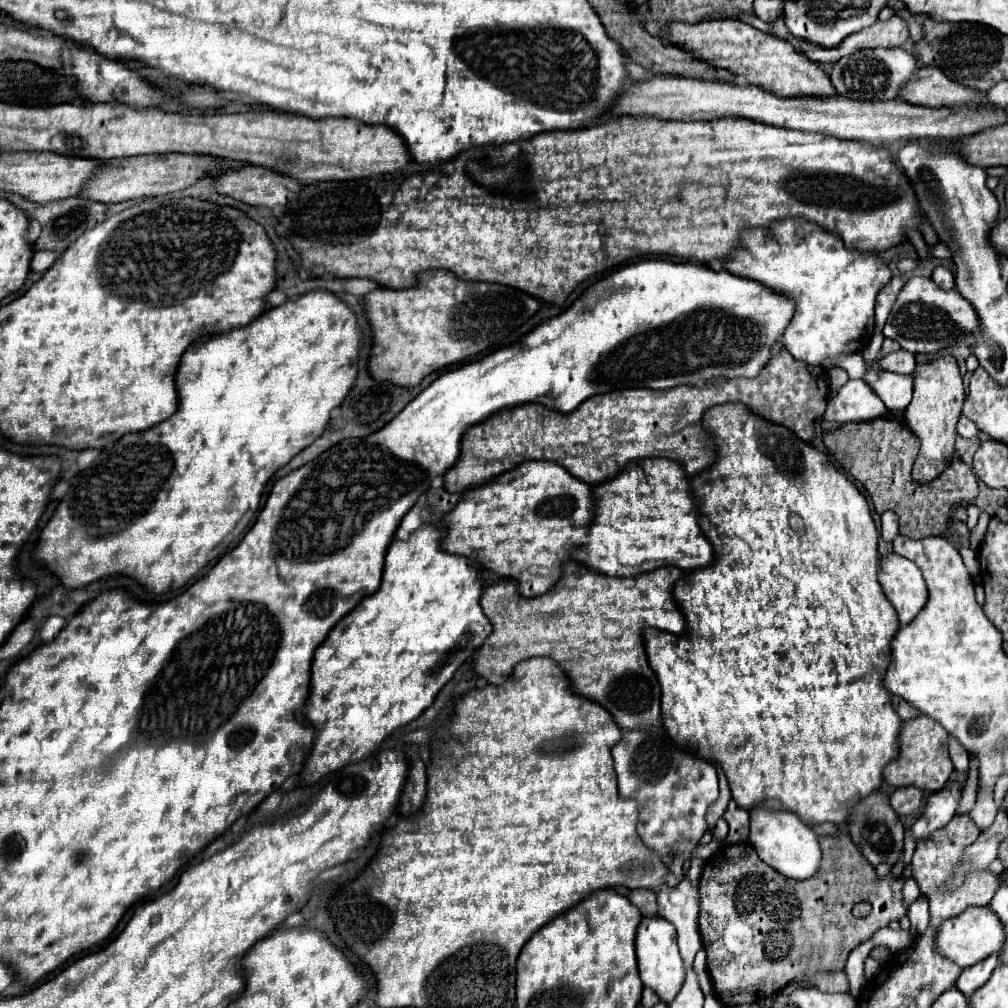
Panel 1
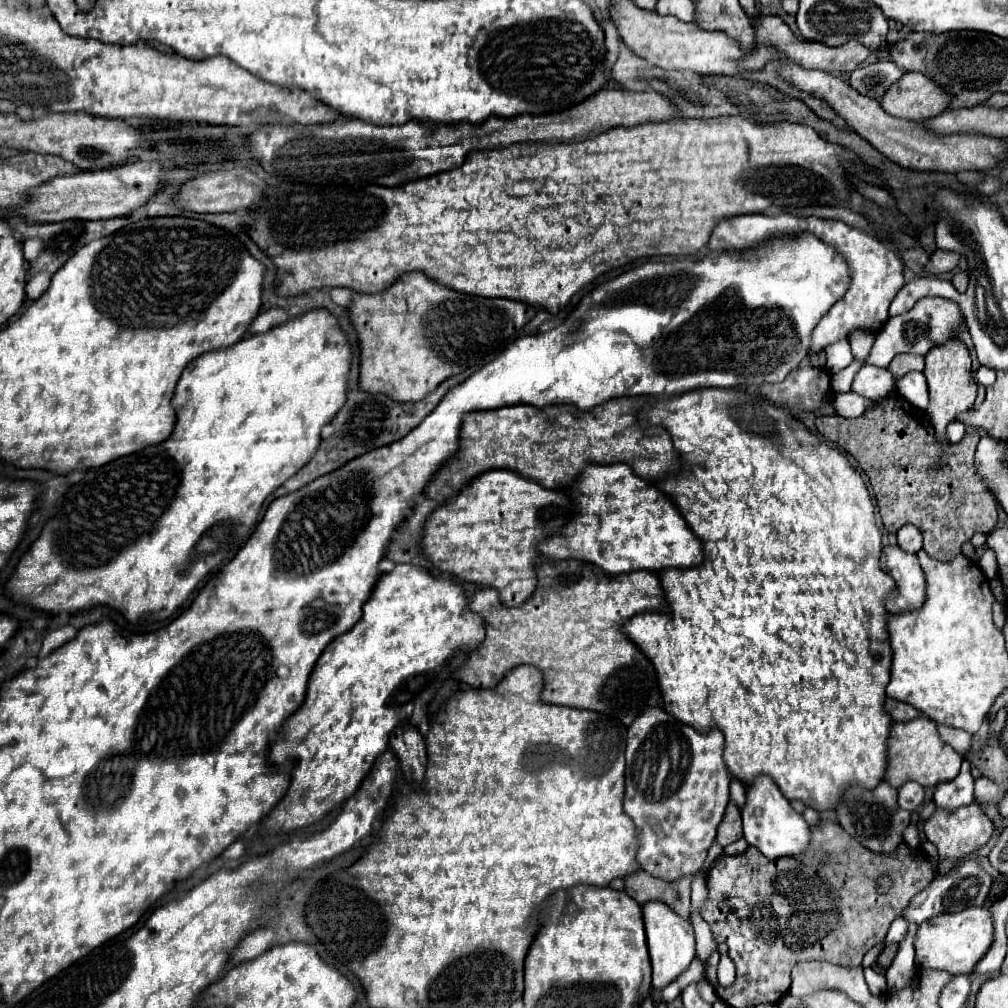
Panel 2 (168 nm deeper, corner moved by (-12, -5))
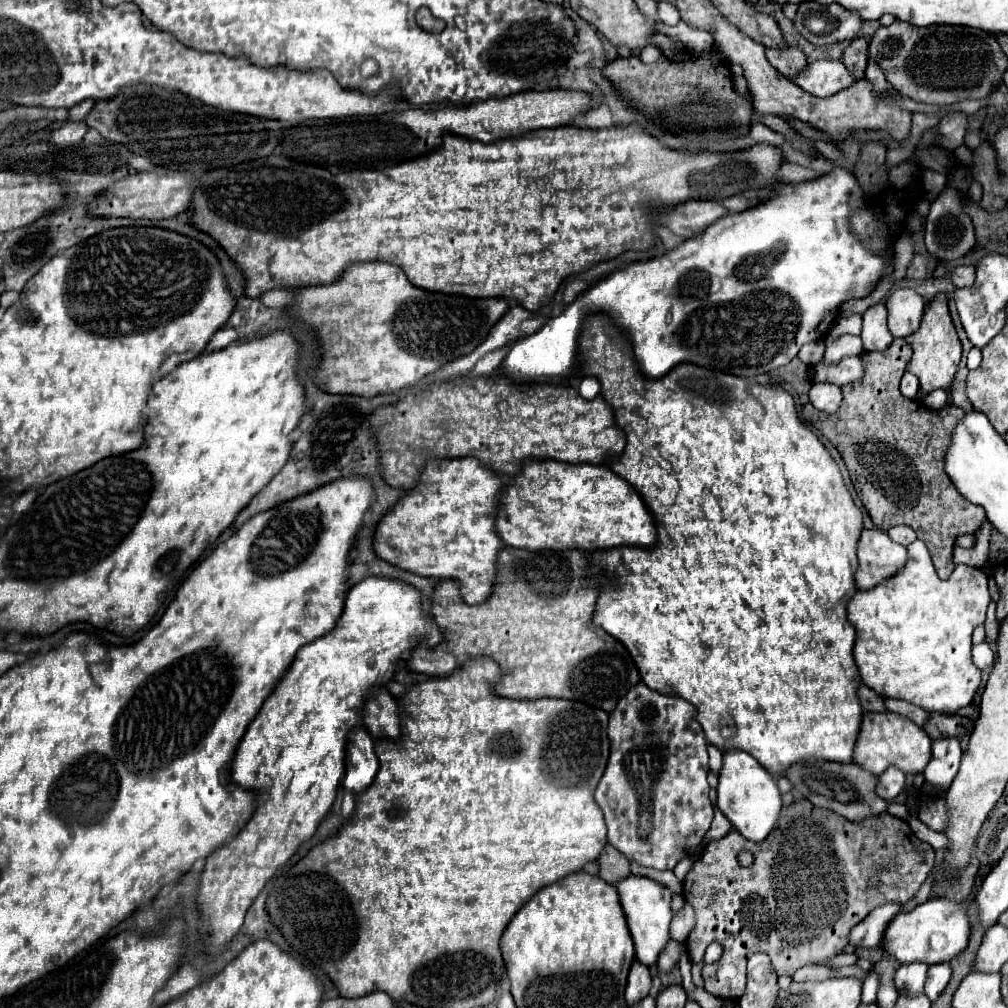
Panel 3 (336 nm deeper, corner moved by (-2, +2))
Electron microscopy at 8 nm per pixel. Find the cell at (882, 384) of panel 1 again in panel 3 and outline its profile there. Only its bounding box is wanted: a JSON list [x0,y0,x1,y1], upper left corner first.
[811,356,865,386]

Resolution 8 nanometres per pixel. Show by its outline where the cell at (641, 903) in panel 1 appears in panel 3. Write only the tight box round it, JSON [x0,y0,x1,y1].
[599,844,631,886]

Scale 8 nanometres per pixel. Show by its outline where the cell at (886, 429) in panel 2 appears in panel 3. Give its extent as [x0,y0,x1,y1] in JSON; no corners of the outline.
[801,338,987,578]

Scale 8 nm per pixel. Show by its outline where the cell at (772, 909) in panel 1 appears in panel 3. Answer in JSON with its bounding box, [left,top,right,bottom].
[683,800,935,1000]

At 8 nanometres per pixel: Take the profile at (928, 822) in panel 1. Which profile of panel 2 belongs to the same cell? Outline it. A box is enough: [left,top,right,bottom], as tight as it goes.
[935,761,975,811]

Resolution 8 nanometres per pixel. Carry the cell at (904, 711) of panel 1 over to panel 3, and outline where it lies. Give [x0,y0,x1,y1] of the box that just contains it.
[859,684,887,712]

